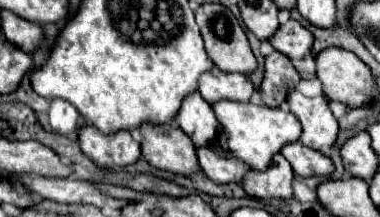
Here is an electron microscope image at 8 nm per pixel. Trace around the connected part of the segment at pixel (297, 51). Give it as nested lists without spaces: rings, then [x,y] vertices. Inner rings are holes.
[[[289,19],[285,25],[279,27],[277,35],[273,35],[269,43],[291,59],[303,59],[313,49],[313,33],[305,29],[299,21]]]

